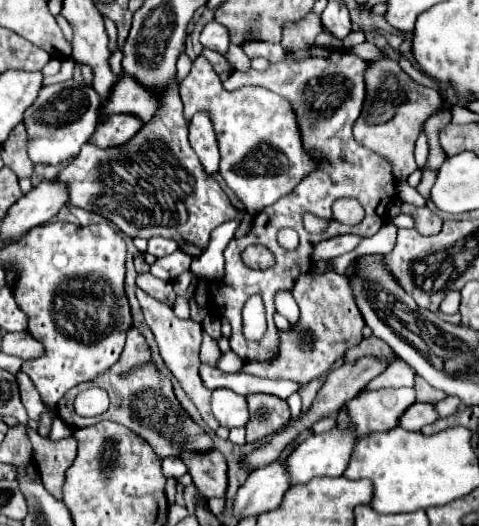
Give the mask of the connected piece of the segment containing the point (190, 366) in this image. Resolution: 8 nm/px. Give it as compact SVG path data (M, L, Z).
M137 289L137 299L139 299L139 305L143 309L143 315L145 315L145 323L149 325L149 329L153 331L155 339L157 339L157 345L159 345L159 351L161 351L161 357L165 359L167 367L171 369L171 373L179 379L181 387L185 389L185 393L189 395L189 399L197 405L201 417L205 419L205 423L215 431L219 425L217 425L217 419L211 415L211 391L205 389L203 381L201 381L201 375L199 375L199 345L201 345L201 325L195 323L195 321L183 321L179 317L175 317L173 309L167 307L165 303L161 301L155 301L151 299L147 293L143 293L141 289Z

